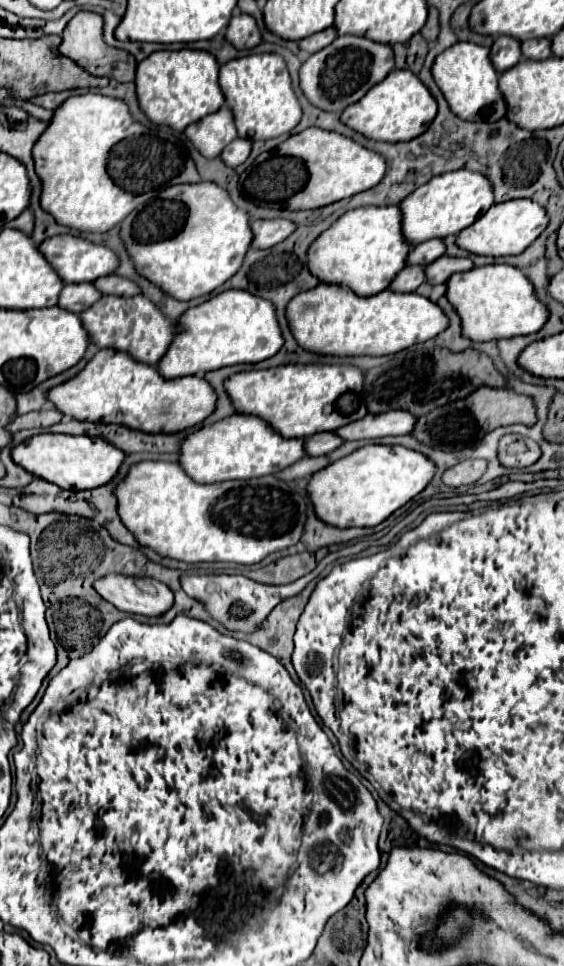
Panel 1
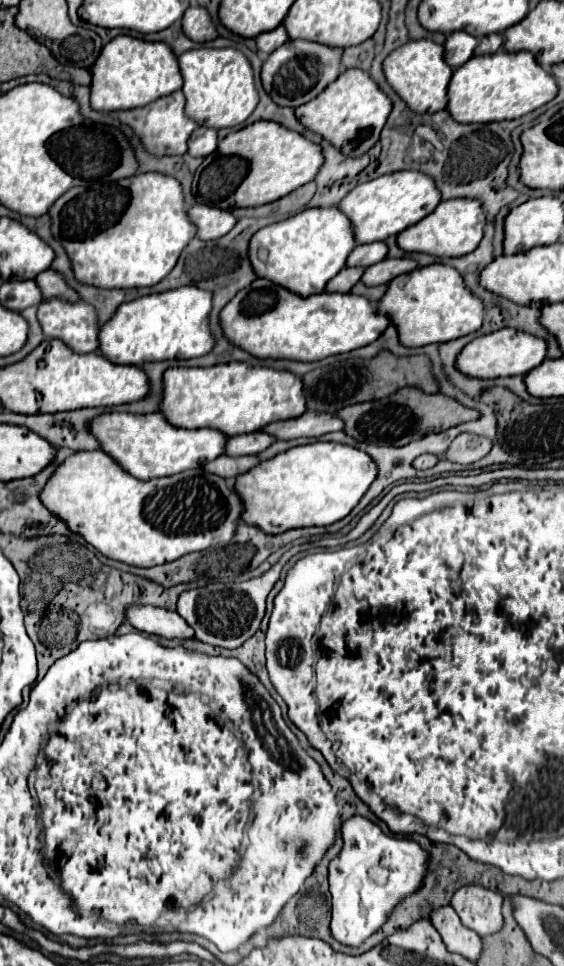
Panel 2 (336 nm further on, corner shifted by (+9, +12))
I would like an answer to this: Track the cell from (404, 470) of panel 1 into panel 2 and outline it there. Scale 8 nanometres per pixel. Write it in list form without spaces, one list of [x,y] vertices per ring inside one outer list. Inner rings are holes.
[[[314,442],[262,460],[252,470],[236,476],[234,490],[242,502],[242,522],[266,534],[280,534],[292,528],[330,526],[342,520],[360,502],[374,478],[376,466],[366,452],[336,442]]]

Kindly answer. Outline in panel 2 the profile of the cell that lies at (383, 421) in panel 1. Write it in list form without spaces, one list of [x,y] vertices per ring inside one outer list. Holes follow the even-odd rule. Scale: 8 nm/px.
[[[304,412],[298,418],[272,422],[264,426],[262,432],[270,434],[276,440],[292,440],[292,438],[318,438],[328,432],[342,430],[340,418],[334,414],[318,414],[318,412]]]

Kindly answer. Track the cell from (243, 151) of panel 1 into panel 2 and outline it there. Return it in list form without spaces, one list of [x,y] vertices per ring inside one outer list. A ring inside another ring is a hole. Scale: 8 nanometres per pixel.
[[[200,126],[196,132],[192,132],[192,138],[188,138],[188,154],[190,156],[208,156],[216,150],[218,136],[214,128]]]

